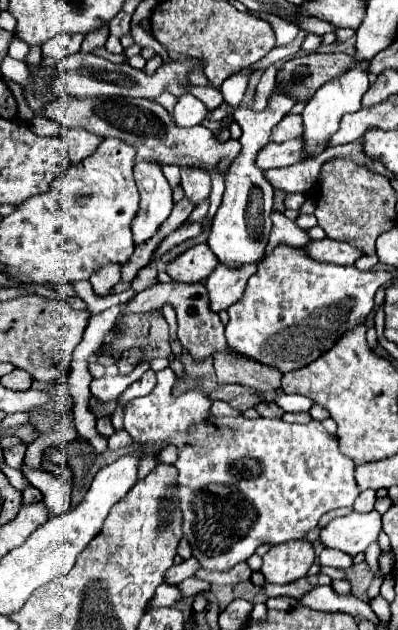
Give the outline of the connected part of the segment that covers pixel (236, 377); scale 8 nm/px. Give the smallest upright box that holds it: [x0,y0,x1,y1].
[214,351,282,393]

